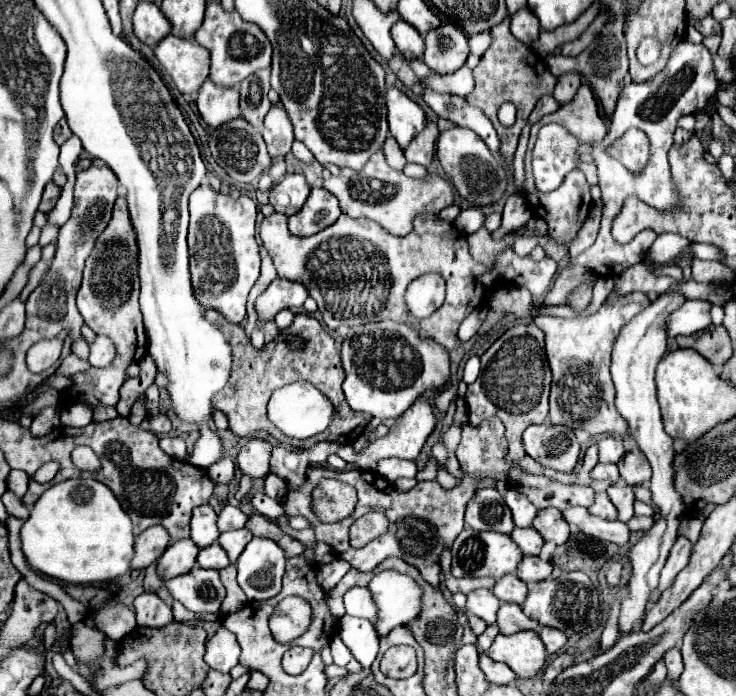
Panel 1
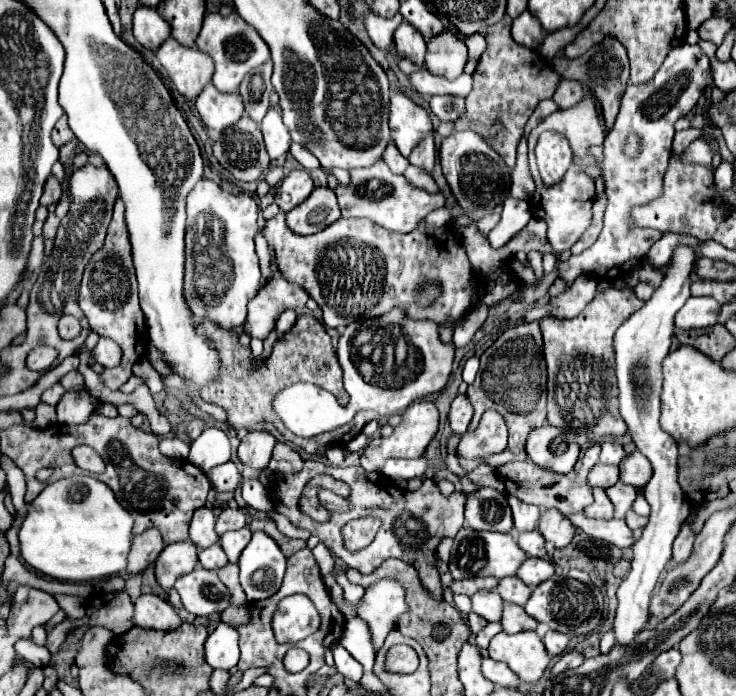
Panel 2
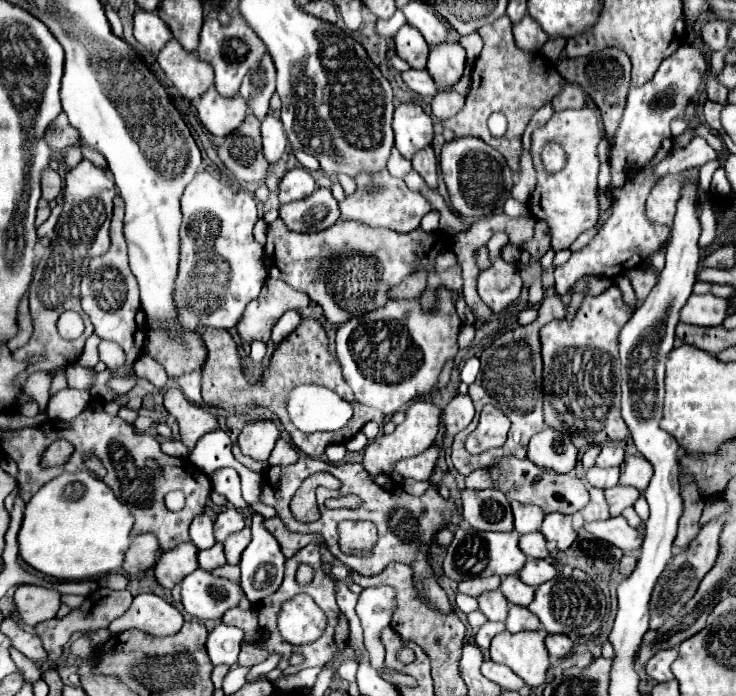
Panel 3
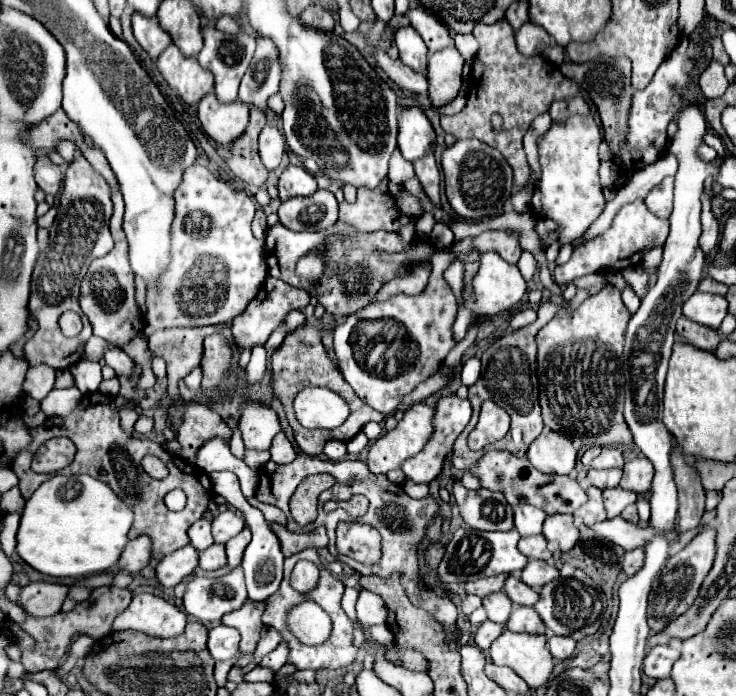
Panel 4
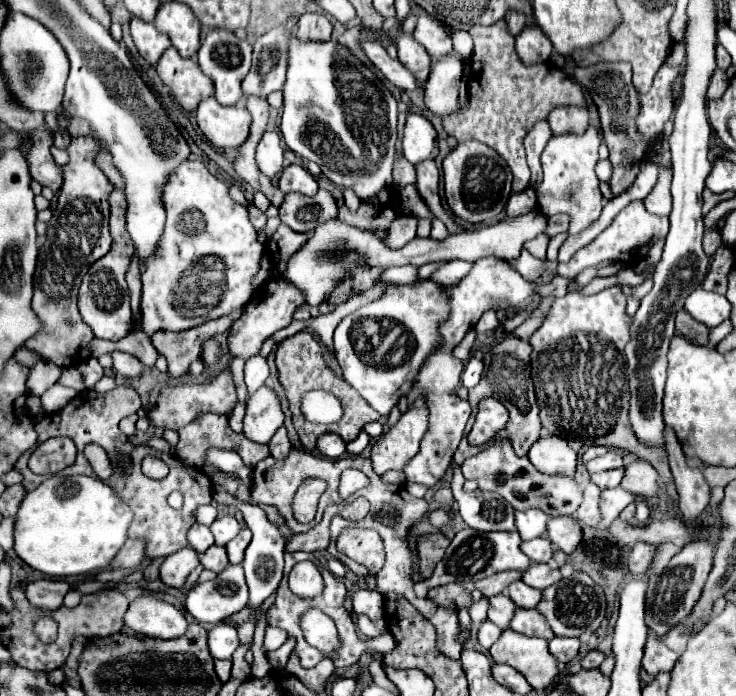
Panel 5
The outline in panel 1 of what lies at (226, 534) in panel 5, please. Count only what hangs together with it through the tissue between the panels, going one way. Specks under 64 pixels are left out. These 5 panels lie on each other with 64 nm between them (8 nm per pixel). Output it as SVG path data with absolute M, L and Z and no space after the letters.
M226 504L222 508L222 512L218 514L218 528L220 528L220 532L244 528L246 520L248 520L248 516L242 512L242 508L232 506L232 504Z

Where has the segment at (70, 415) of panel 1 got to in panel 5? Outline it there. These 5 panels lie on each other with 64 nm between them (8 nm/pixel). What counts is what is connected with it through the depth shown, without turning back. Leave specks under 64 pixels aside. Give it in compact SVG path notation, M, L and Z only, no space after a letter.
M54 384L50 390L46 390L42 394L42 408L46 414L52 414L52 412L60 412L60 408L68 406L70 400L76 396L78 392L72 390L72 388L66 388L66 386L60 386L60 384Z

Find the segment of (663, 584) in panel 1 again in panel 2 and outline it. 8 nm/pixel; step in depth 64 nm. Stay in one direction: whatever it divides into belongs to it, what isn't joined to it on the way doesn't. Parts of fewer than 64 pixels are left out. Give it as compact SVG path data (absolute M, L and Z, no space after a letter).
M688 522L682 524L682 530L680 534L676 536L674 540L674 552L672 552L672 566L676 564L682 564L684 560L688 560L690 552L692 552L692 542L694 542L694 534L688 526Z

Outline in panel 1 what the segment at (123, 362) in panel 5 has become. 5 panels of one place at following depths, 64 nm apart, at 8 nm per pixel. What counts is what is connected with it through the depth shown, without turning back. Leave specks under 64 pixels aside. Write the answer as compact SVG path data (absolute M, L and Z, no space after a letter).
M96 336L96 340L90 344L90 356L88 356L88 362L92 366L106 366L114 360L114 344L112 340L108 340L106 336Z

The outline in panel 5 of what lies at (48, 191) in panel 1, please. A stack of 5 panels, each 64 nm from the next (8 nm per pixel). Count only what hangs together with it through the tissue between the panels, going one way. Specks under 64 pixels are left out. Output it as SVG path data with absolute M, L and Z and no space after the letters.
M36 144L28 152L30 162L30 174L36 182L50 188L52 192L58 192L62 186L62 168L54 162L50 154L52 144Z

